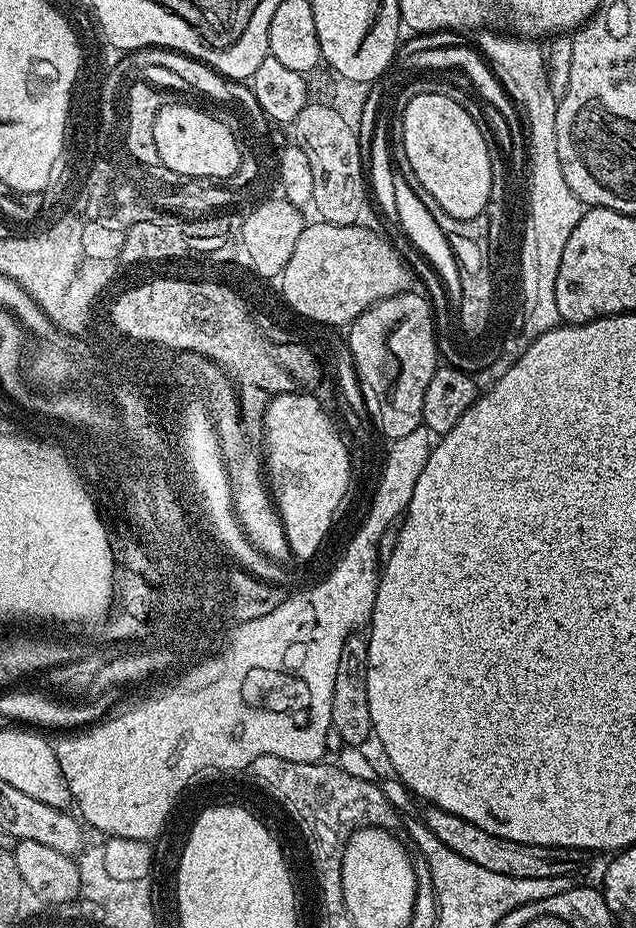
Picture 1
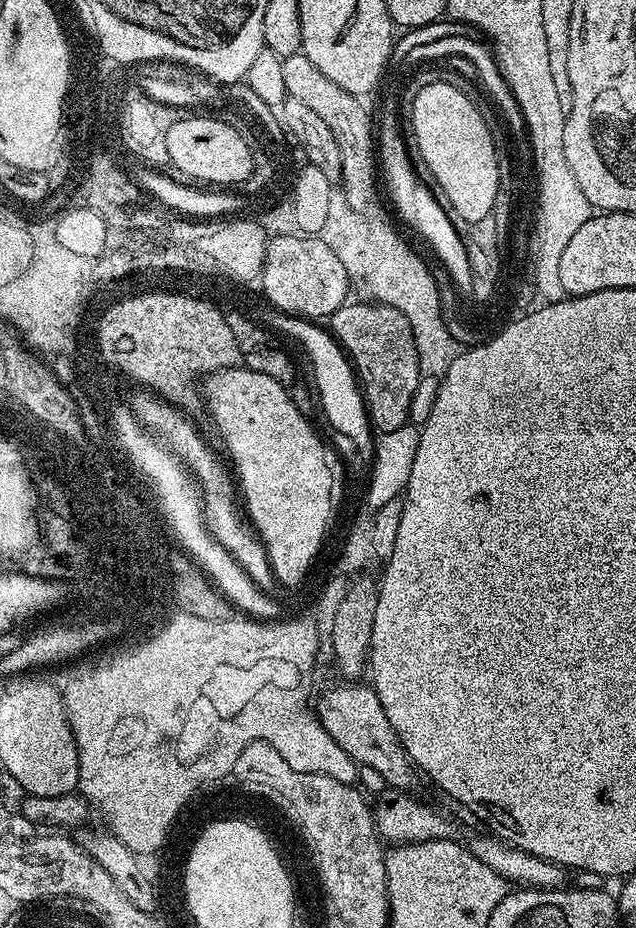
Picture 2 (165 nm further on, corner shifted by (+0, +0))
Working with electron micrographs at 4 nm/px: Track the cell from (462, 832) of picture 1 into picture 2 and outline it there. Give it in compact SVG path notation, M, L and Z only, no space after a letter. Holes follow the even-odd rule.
M362 682L339 683L326 689L320 698L317 697L318 706L315 705L314 711L320 717L321 726L357 765L365 764L378 770L389 789L412 790L418 777L417 769L402 746L394 726L390 726L390 718L386 718L386 710L382 710L375 689Z

